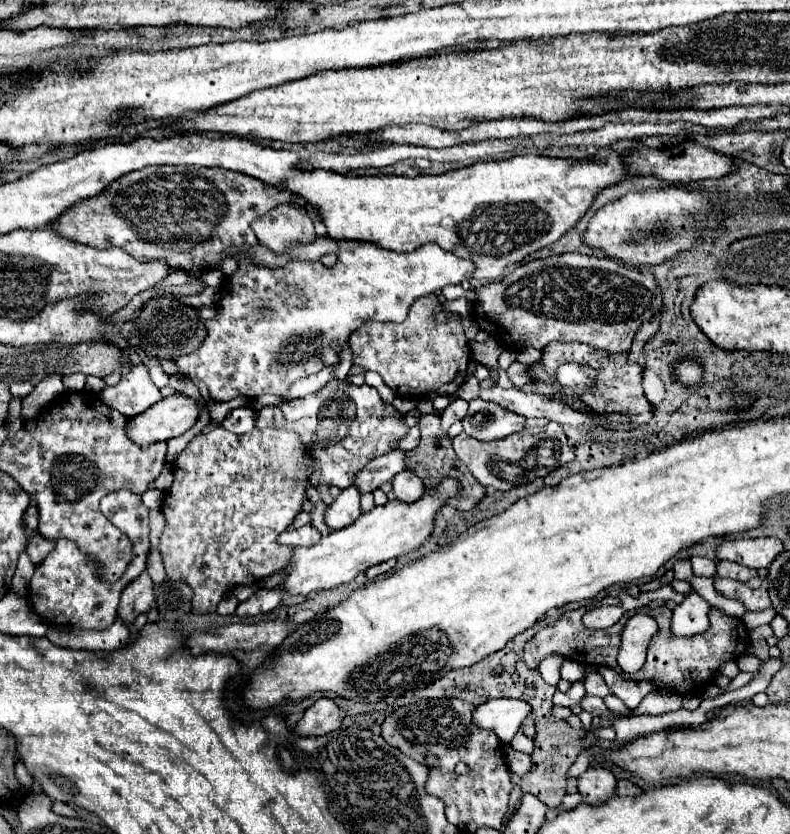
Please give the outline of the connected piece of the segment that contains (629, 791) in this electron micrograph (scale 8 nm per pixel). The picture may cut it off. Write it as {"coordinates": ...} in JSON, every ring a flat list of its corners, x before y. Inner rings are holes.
{"coordinates":[[619,779,617,781,617,795,639,795,643,789,629,779]]}

